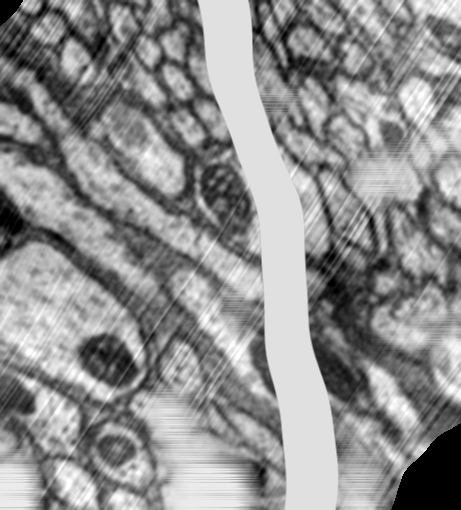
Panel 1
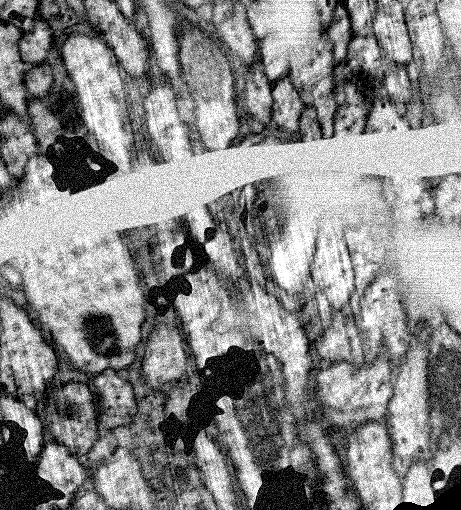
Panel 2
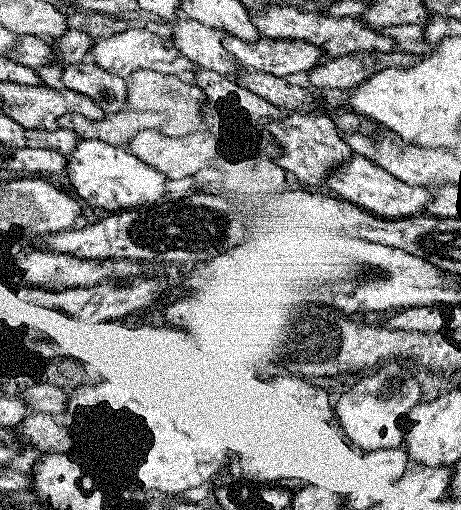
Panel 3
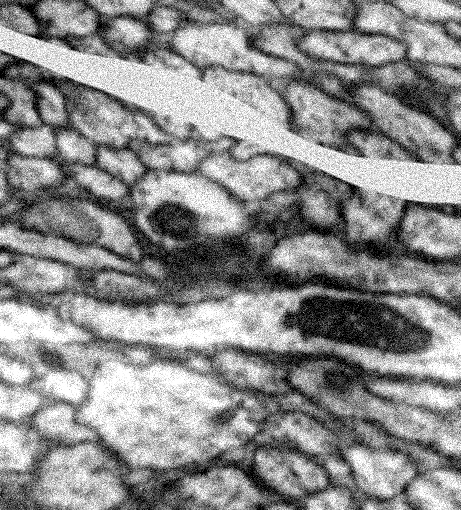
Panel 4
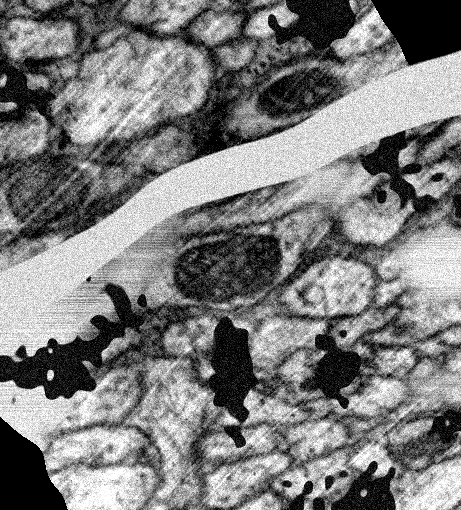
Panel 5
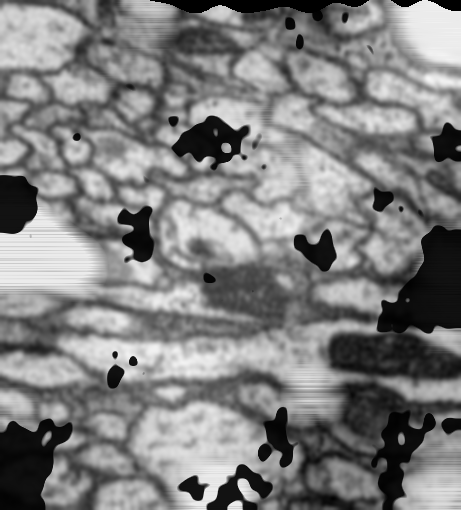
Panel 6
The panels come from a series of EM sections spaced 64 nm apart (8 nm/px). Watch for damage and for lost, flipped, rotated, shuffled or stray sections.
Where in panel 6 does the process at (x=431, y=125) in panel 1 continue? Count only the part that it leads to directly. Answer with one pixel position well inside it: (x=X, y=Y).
(x=252, y=68)

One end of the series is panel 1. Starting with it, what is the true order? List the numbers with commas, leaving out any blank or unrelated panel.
1, 2, 4, 6, 3, 5

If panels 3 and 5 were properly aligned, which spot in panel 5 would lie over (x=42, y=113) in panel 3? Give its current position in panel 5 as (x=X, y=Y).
(x=410, y=312)

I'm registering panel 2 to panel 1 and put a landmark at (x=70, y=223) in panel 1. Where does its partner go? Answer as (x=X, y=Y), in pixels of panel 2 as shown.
(x=120, y=142)

